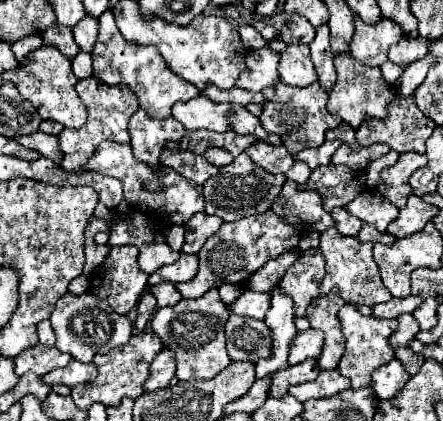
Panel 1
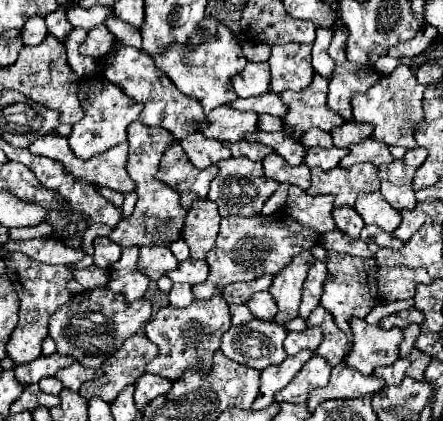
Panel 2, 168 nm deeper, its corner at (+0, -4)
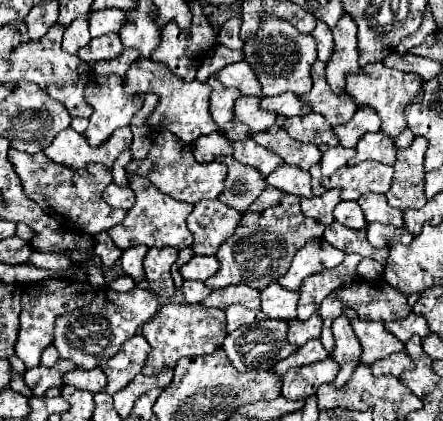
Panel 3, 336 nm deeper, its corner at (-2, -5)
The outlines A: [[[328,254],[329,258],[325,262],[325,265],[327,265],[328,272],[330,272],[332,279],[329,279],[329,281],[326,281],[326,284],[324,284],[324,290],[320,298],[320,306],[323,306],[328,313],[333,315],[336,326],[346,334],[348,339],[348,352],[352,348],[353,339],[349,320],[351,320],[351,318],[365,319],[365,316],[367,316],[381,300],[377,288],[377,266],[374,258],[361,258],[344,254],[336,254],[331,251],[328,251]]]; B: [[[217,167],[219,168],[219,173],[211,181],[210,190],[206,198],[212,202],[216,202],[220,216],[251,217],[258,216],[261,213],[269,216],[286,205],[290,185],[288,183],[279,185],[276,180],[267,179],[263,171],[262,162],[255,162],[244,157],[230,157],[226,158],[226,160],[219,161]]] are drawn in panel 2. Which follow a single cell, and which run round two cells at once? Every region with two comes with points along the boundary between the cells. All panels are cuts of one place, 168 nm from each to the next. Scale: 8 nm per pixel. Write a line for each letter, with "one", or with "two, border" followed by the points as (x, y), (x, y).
A: one
B: two, border (280, 185), (265, 201), (261, 209), (262, 212)

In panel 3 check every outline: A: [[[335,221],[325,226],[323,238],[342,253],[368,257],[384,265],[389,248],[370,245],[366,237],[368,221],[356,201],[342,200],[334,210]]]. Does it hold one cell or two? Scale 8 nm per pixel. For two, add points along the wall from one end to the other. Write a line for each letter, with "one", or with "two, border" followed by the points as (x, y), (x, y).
A: two, border (335, 221), (351, 228), (365, 229)

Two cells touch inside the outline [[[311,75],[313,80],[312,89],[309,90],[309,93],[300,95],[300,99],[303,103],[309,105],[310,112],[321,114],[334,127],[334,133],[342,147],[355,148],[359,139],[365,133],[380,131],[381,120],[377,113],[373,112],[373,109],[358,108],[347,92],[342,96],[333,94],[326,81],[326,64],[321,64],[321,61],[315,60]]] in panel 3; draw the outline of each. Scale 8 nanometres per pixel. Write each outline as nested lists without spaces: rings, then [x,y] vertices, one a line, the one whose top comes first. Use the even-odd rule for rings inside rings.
[[[315,60],[311,75],[312,89],[300,95],[301,101],[309,105],[310,112],[321,114],[334,128],[352,119],[358,107],[347,92],[342,96],[333,94],[326,81],[326,64]]]
[[[357,108],[353,118],[343,125],[337,125],[334,133],[339,143],[345,148],[355,148],[365,133],[380,131],[381,120],[373,109]]]

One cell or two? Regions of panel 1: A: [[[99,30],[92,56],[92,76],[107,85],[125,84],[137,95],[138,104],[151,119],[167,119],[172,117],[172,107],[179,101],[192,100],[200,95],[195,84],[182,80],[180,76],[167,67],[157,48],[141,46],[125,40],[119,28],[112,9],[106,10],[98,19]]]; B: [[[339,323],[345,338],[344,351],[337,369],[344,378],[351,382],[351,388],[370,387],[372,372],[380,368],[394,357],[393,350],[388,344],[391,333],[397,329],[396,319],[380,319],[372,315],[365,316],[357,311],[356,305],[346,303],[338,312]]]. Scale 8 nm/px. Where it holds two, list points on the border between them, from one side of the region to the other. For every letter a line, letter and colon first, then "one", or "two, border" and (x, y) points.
A: one
B: one

